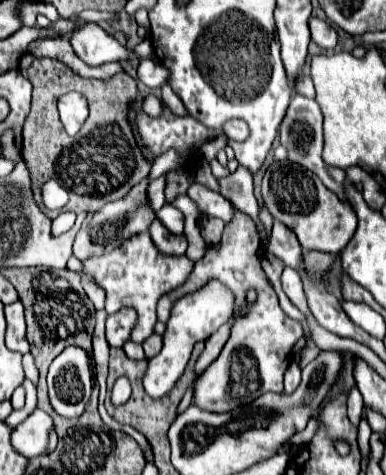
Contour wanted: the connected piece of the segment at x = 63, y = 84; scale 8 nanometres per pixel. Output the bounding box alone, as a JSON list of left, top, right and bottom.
[20,53,152,211]

